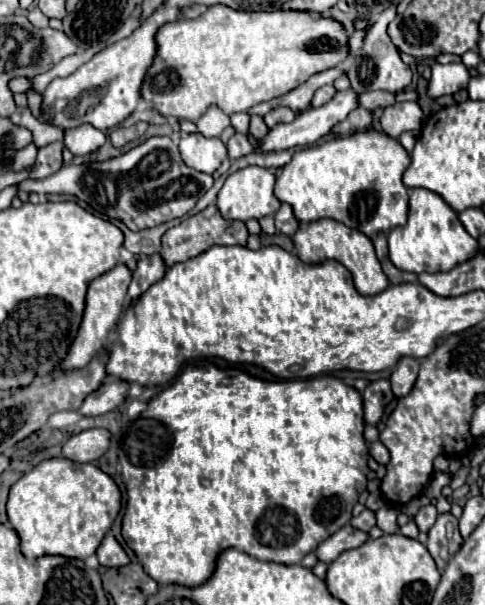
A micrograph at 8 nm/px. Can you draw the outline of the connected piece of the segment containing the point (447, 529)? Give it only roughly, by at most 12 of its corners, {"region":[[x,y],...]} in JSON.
{"region":[[439,515],[427,549],[439,571],[459,551],[457,519]]}

